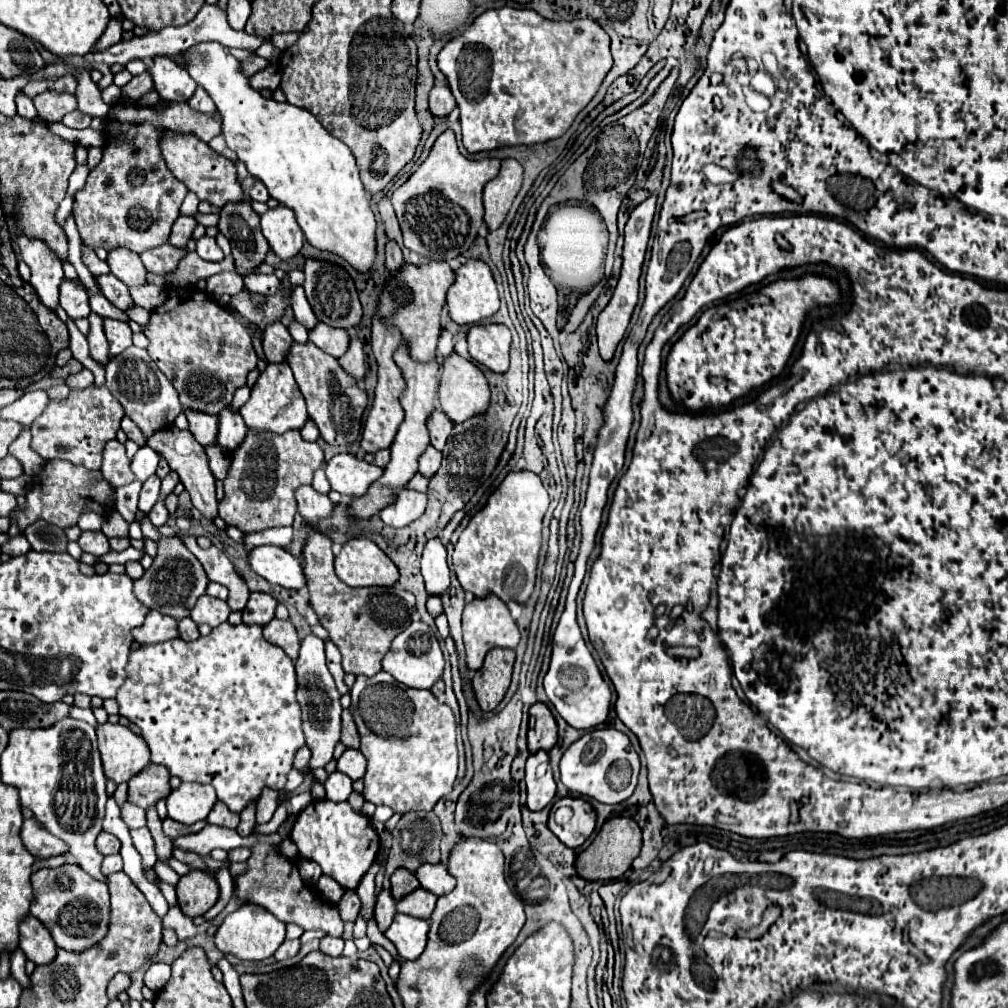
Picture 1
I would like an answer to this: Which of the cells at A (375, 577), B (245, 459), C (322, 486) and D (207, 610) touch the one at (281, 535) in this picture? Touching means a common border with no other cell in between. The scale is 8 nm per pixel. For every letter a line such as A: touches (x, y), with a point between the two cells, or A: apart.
A: apart
B: touches (267, 528)
C: apart
D: apart

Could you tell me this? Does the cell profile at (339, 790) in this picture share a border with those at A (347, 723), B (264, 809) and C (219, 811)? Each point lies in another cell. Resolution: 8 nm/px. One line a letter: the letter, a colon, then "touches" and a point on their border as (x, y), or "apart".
A: apart
B: apart
C: apart

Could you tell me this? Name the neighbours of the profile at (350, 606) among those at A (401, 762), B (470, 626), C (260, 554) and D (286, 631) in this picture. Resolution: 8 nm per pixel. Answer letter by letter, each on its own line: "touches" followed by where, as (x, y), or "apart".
A: touches (367, 675)
B: apart
C: touches (304, 572)
D: apart

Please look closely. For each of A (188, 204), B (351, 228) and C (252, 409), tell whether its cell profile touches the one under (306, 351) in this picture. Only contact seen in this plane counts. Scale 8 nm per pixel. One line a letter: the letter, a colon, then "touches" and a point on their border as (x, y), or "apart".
A: apart
B: apart
C: touches (298, 388)

